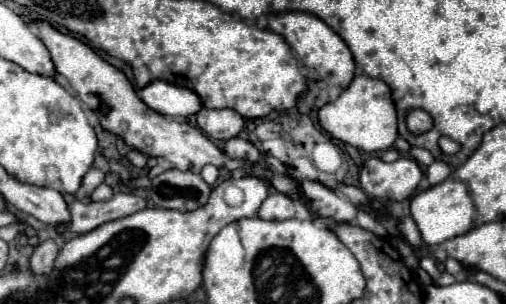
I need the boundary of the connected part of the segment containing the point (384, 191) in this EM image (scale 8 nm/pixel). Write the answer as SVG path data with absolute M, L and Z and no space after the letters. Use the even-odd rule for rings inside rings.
M370 157L358 173L362 189L368 195L384 201L410 199L416 193L422 177L424 173L412 157L400 157L392 163L386 163L380 157Z

